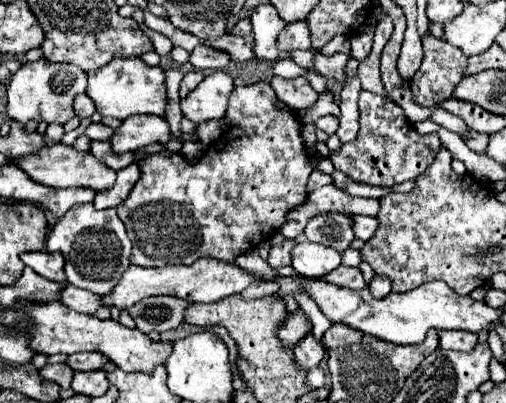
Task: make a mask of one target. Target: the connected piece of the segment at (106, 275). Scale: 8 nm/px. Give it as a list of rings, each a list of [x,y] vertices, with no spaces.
[[[79,204],[53,226],[47,238],[47,250],[65,256],[65,274],[69,284],[105,296],[117,286],[125,268],[129,268],[131,240],[115,208],[97,210],[93,204]]]

